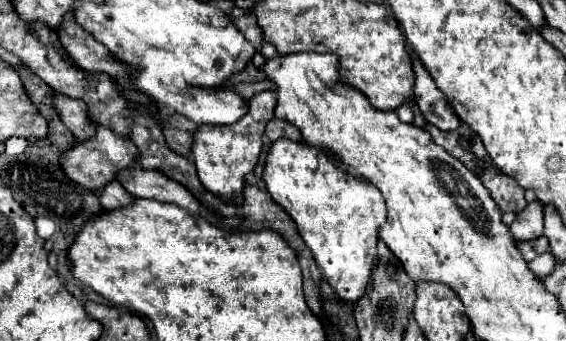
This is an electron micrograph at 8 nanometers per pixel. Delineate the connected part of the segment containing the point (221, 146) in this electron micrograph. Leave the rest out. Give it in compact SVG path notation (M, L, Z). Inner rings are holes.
M264 90L256 96L252 96L246 104L250 110L260 110L260 114L254 116L252 112L248 112L238 122L226 124L226 126L202 124L194 132L194 144L192 144L192 158L194 158L196 172L198 172L198 178L204 184L204 188L214 192L216 196L222 196L236 204L242 202L242 188L246 184L246 176L254 170L254 166L258 162L266 122L274 116L276 92Z

